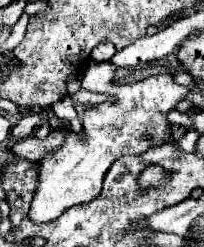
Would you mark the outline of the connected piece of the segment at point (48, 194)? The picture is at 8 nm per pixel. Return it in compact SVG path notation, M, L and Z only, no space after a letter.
M112 62L92 64L86 70L82 78L82 88L116 96L118 102L116 104L104 102L100 106L86 110L82 118L86 138L80 140L76 134L70 132L56 152L46 154L40 160L38 186L34 190L34 198L28 212L28 218L34 224L52 222L70 206L84 204L96 198L102 190L102 180L110 168L110 158L122 158L124 154L142 154L152 146L168 142L172 128L164 116L166 112L174 110L178 100L184 98L186 94L172 80L172 74L156 74L142 82L126 86L116 86L112 84L110 78L112 78Z

